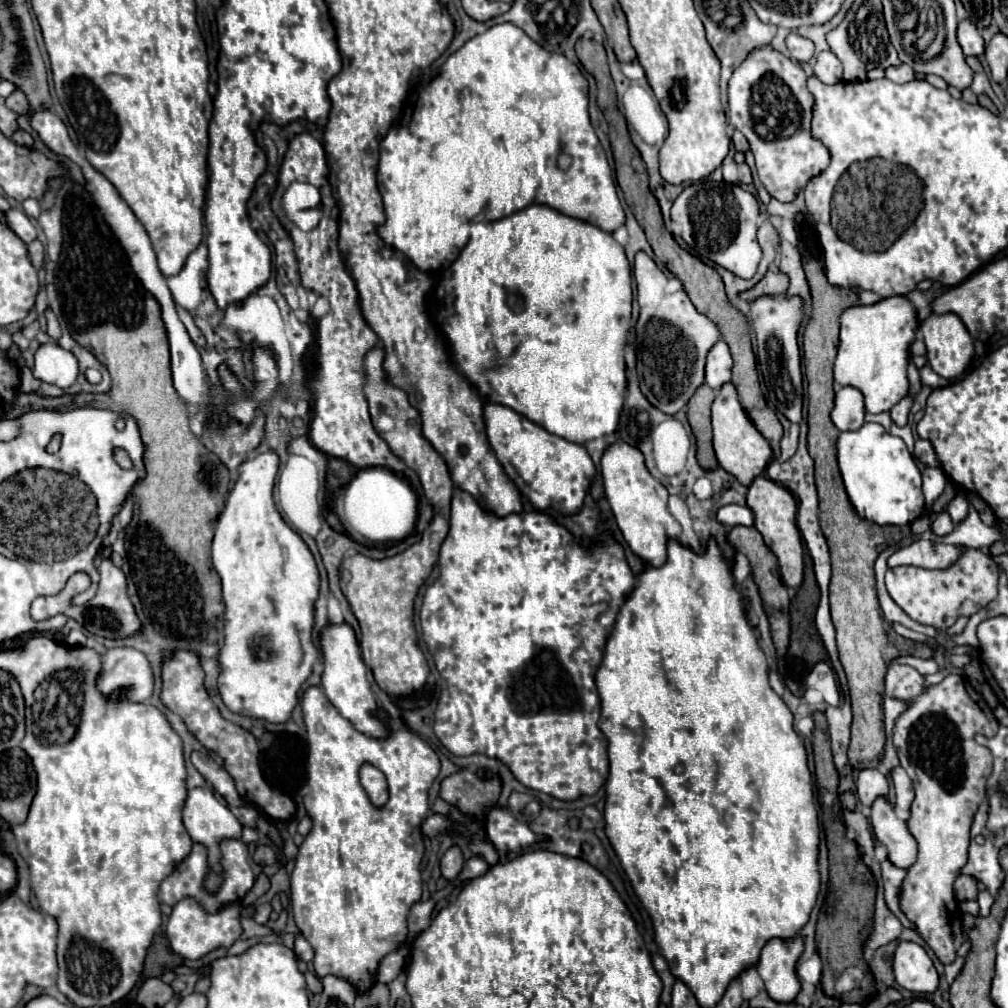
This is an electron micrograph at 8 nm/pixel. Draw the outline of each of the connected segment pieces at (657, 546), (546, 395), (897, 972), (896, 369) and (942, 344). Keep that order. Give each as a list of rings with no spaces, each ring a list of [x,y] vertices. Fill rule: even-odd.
[[[623,441],[611,443],[601,457],[601,475],[607,501],[617,519],[617,525],[633,549],[643,561],[659,567],[667,561],[667,539],[679,539],[681,527],[667,511],[667,489],[649,473],[643,453]]]
[[[529,205],[505,219],[491,221],[491,223],[477,223],[471,227],[471,239],[465,245],[465,249],[459,253],[455,263],[443,273],[433,297],[439,307],[433,313],[433,319],[441,325],[441,329],[445,331],[445,335],[451,343],[453,361],[465,373],[465,377],[479,389],[479,393],[485,399],[489,399],[491,403],[507,405],[513,411],[517,411],[519,415],[527,417],[529,421],[541,425],[549,433],[559,435],[573,443],[583,443],[583,441],[591,441],[591,439],[615,433],[617,423],[619,423],[619,413],[621,413],[623,401],[625,401],[625,387],[627,387],[623,355],[625,355],[627,331],[631,325],[633,291],[631,291],[631,265],[625,257],[625,249],[611,237],[611,233],[597,229],[597,225],[593,225],[589,221],[569,217],[549,205]],[[511,289],[517,289],[523,295],[523,299],[527,301],[527,309],[523,309],[521,313],[513,313],[507,307],[507,293]]]
[[[901,941],[893,955],[893,975],[899,987],[913,993],[933,993],[939,985],[939,975],[927,951],[913,943]]]
[[[887,297],[875,305],[857,305],[841,313],[841,343],[835,359],[835,383],[853,385],[865,397],[869,413],[883,413],[909,395],[907,347],[915,339],[917,313],[907,297]]]
[[[955,313],[927,317],[921,323],[921,331],[927,345],[927,361],[937,375],[955,379],[970,368],[975,355],[973,339]]]

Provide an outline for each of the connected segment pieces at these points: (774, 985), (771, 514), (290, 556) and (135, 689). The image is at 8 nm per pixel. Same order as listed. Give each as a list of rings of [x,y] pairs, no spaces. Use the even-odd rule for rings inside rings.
[[[801,935],[789,939],[771,939],[755,965],[757,973],[761,975],[765,989],[771,999],[787,1003],[793,1001],[799,993],[801,985],[795,975],[795,963],[803,953],[803,939]]]
[[[759,475],[751,485],[747,493],[747,505],[755,513],[755,527],[763,535],[767,547],[777,555],[781,579],[787,587],[799,587],[803,581],[803,543],[801,533],[797,529],[797,499],[789,489],[783,485],[777,485],[775,481],[769,481],[769,477]]]
[[[261,449],[261,453],[237,467],[239,477],[215,521],[215,537],[211,545],[213,567],[221,577],[222,596],[225,599],[225,645],[219,653],[219,693],[229,711],[271,723],[283,723],[291,717],[291,711],[297,705],[299,689],[311,675],[313,665],[313,659],[303,655],[299,639],[301,633],[293,621],[295,611],[291,607],[315,603],[319,595],[319,571],[315,559],[303,539],[281,519],[273,501],[277,469],[279,455],[271,449]]]
[[[117,647],[103,655],[95,685],[105,699],[127,699],[139,703],[147,701],[153,693],[153,673],[141,651]]]

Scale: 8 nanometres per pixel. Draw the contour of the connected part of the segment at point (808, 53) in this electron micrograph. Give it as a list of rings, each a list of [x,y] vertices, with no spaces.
[[[789,33],[787,39],[785,39],[785,43],[787,43],[787,49],[789,49],[789,57],[791,57],[793,61],[805,63],[805,61],[809,61],[809,59],[813,57],[813,53],[815,53],[813,41],[807,39],[807,37],[803,37],[801,33]]]

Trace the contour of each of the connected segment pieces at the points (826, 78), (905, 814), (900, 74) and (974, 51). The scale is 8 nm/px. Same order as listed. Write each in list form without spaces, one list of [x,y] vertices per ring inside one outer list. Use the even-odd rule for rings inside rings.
[[[823,51],[817,55],[817,65],[815,65],[815,75],[823,81],[823,83],[839,83],[843,81],[843,69],[841,69],[841,61],[831,53],[831,51]]]
[[[895,767],[895,769],[891,771],[891,779],[893,779],[893,785],[895,785],[895,809],[900,810],[901,813],[896,815],[898,818],[907,821],[910,817],[911,801],[913,801],[913,797],[915,797],[913,783],[911,783],[911,779],[907,777],[907,773],[905,773],[903,767]]]
[[[901,63],[897,67],[887,67],[885,69],[885,77],[891,79],[891,81],[895,81],[895,83],[907,83],[907,81],[915,79],[915,71],[909,65]]]
[[[963,19],[959,23],[959,29],[957,29],[957,39],[959,39],[959,45],[963,47],[963,53],[965,55],[983,55],[985,53],[985,41],[977,29],[977,25],[973,25],[973,21],[969,19]]]

